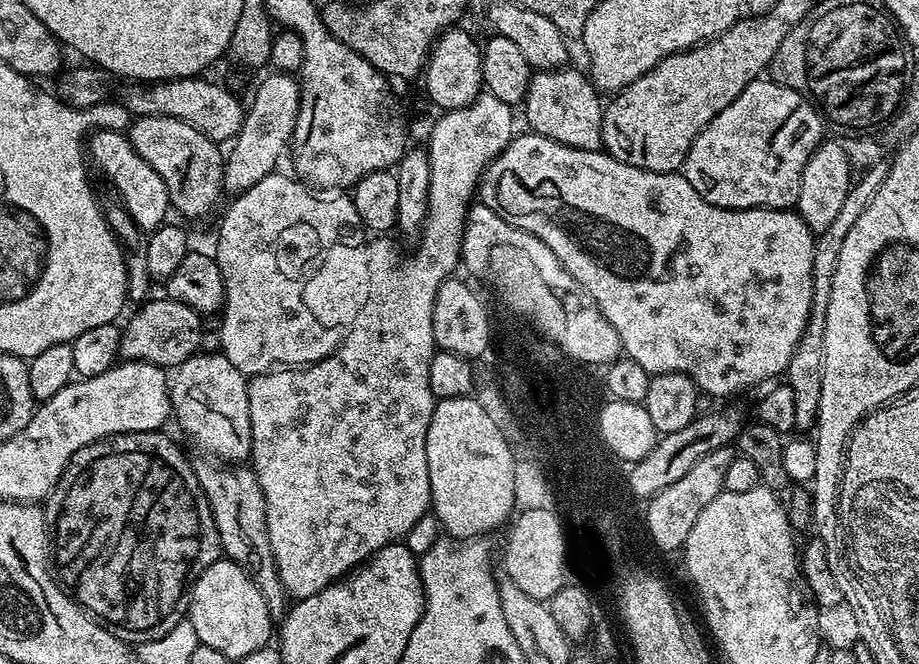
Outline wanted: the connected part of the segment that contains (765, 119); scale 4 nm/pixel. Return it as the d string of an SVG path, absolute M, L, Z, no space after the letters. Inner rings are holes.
M771 78L758 79L746 86L726 110L719 112L700 131L686 154L682 174L706 202L719 208L791 209L799 198L800 179L806 162L825 139L823 123L816 105L805 96Z

